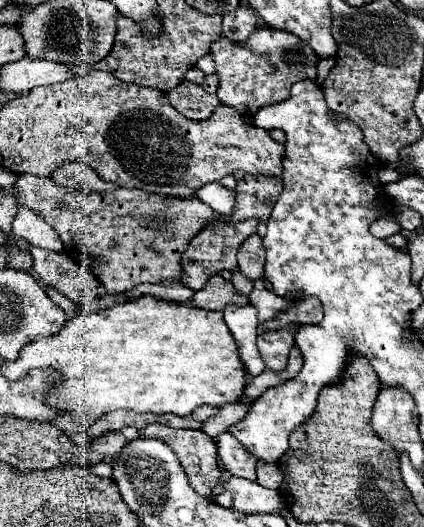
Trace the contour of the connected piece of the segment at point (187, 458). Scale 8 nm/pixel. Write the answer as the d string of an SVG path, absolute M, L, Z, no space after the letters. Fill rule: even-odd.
M160 423L148 425L142 435L166 441L178 455L192 489L206 497L212 495L212 487L220 481L222 473L216 459L216 447L208 435L192 429L172 429Z

